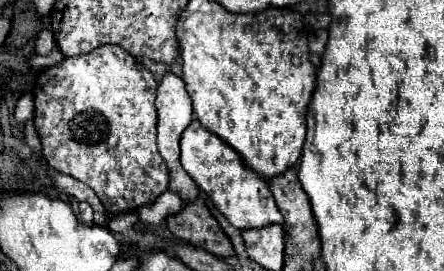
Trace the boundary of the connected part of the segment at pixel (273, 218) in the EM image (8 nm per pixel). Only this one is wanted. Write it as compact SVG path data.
M193 121L181 137L181 165L193 177L199 189L203 189L213 205L225 215L225 219L237 229L259 229L274 223L284 226L283 215L279 213L275 199L267 183L241 163L239 153L207 131L199 121Z

